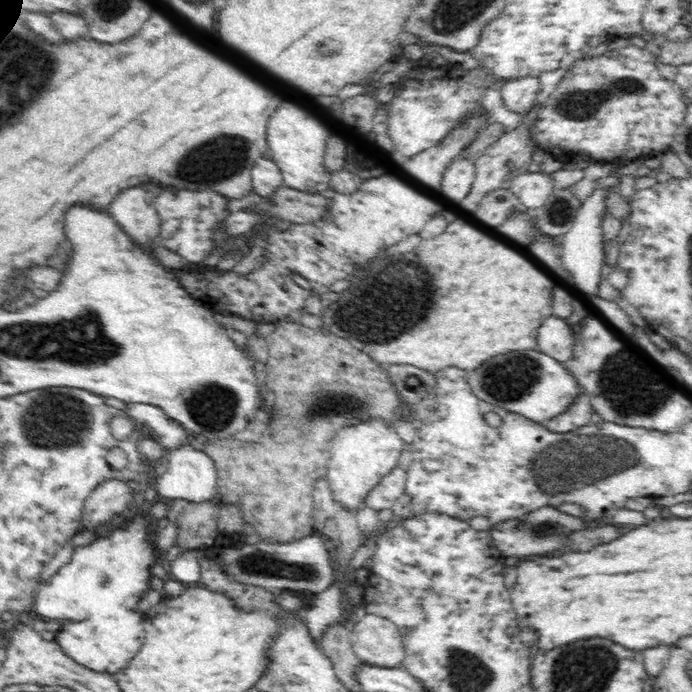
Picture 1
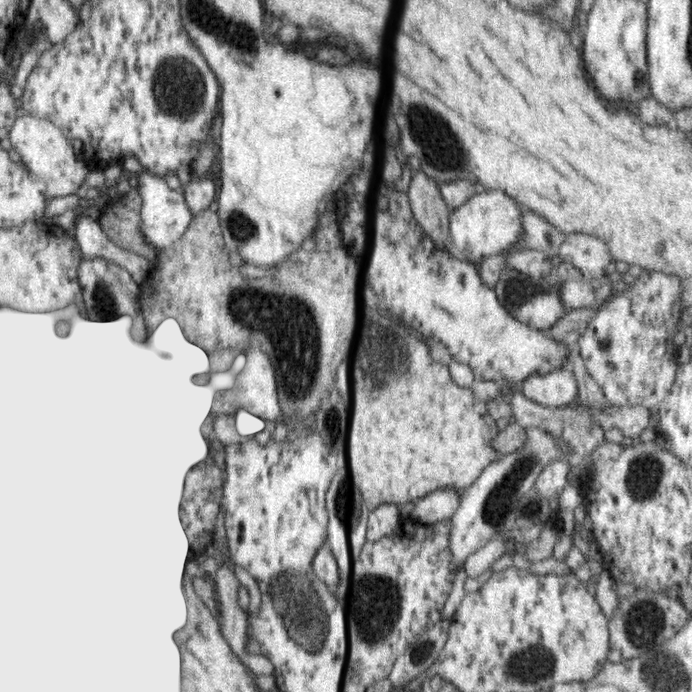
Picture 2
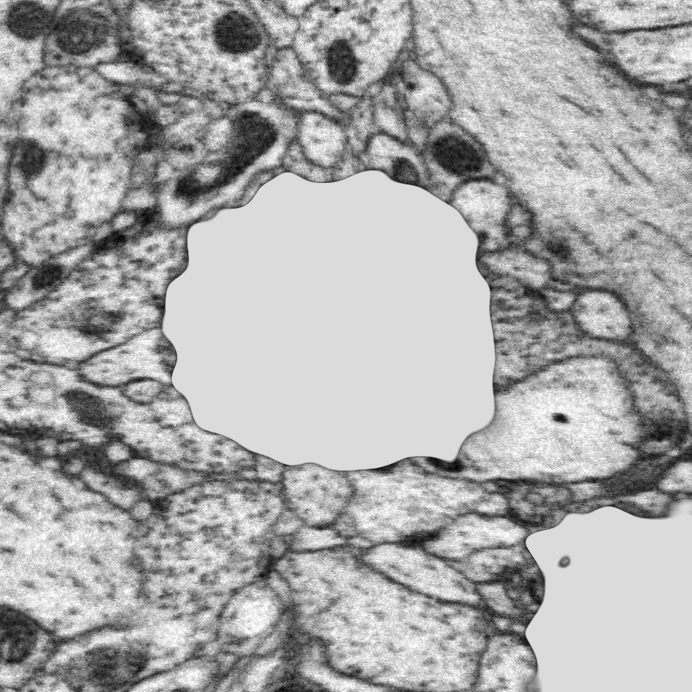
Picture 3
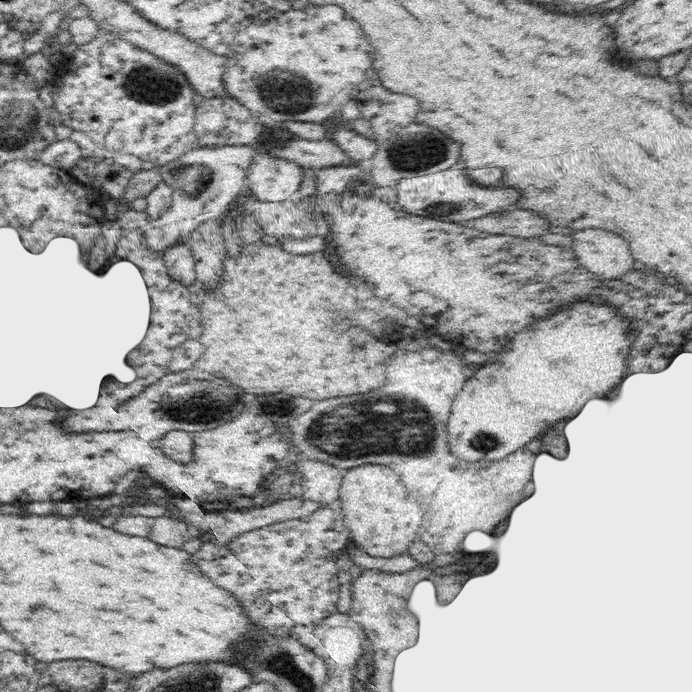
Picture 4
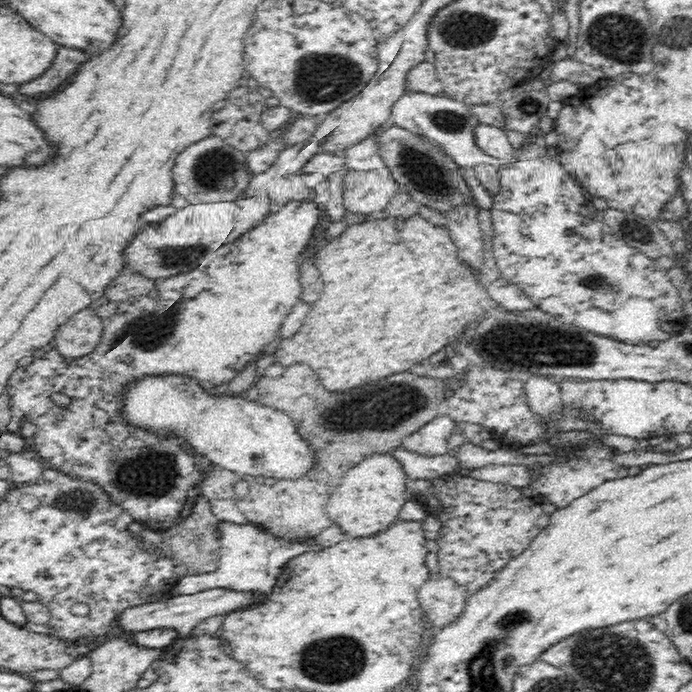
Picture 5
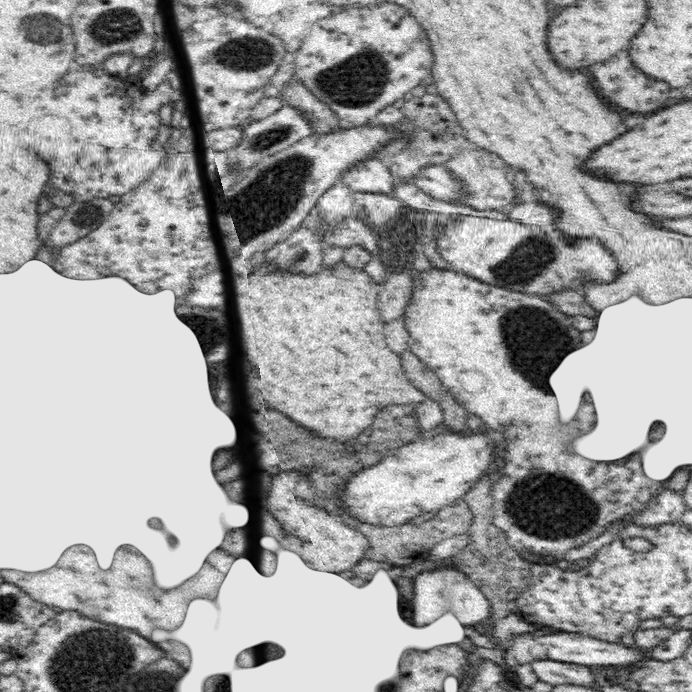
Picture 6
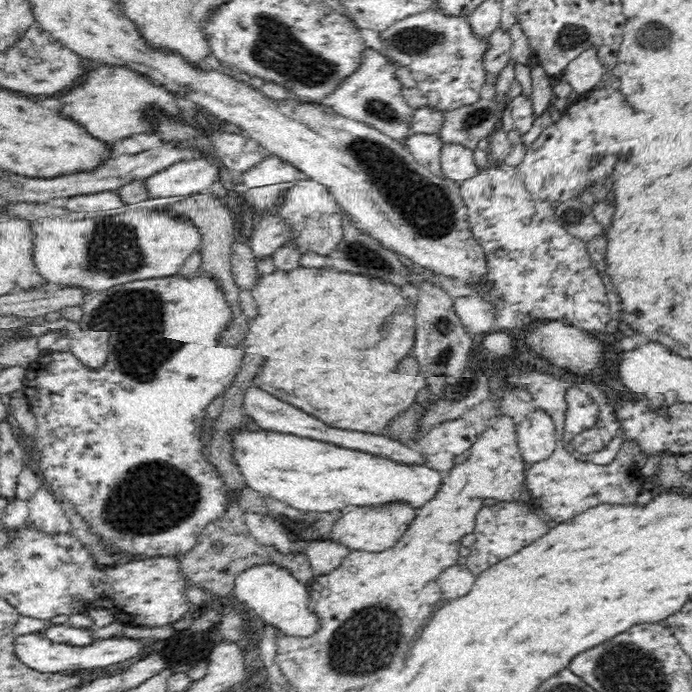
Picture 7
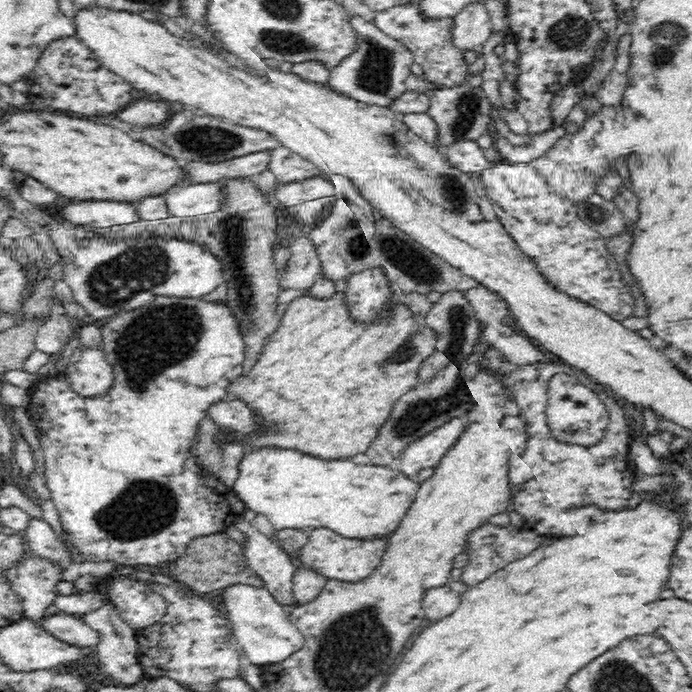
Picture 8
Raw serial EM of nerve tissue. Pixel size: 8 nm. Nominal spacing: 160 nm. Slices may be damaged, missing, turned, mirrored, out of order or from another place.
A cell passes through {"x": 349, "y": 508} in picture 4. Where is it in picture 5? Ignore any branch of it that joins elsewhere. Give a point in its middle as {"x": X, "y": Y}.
{"x": 367, "y": 500}

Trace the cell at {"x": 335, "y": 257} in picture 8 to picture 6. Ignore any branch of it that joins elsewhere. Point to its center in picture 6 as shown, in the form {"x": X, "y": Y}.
{"x": 335, "y": 203}

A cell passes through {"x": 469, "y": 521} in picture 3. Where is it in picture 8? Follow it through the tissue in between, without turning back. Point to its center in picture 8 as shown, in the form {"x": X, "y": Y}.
{"x": 260, "y": 626}

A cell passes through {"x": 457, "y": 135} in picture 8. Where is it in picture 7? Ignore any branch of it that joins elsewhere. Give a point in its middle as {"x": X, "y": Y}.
{"x": 472, "y": 124}

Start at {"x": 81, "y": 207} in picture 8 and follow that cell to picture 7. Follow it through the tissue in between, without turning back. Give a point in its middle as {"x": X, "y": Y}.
{"x": 93, "y": 204}

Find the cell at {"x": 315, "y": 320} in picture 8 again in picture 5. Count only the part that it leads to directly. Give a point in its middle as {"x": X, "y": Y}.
{"x": 395, "y": 293}

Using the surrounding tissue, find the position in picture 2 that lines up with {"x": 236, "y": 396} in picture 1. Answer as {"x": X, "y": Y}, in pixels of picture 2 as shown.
{"x": 267, "y": 240}

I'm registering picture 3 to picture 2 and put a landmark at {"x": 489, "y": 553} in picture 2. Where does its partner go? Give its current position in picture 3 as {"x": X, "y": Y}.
{"x": 132, "y": 208}

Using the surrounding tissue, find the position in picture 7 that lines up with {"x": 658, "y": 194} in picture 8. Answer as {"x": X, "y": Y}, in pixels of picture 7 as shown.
{"x": 628, "y": 188}

